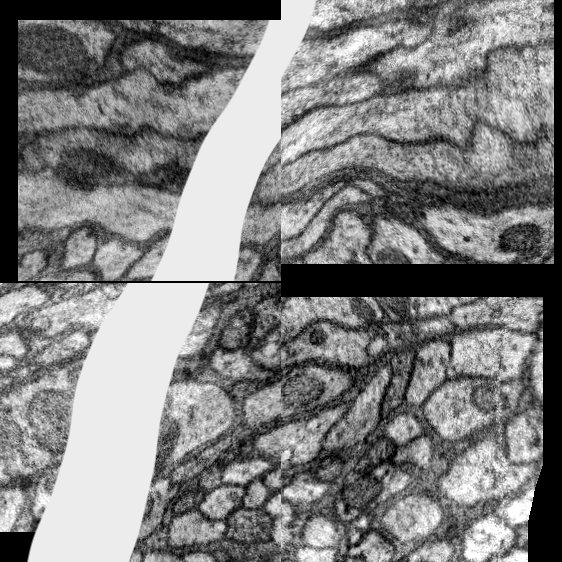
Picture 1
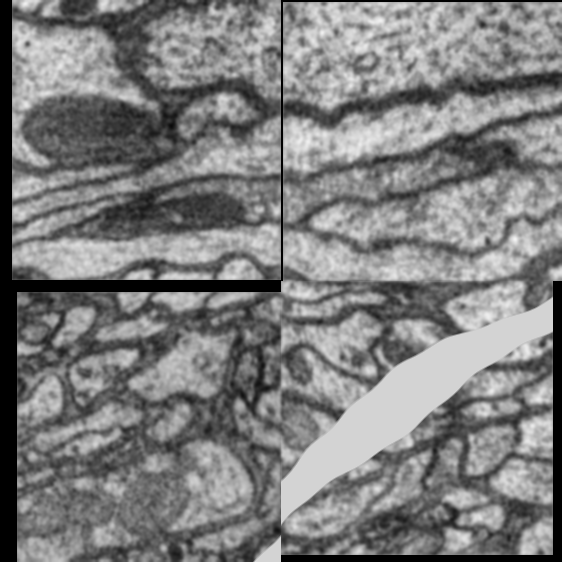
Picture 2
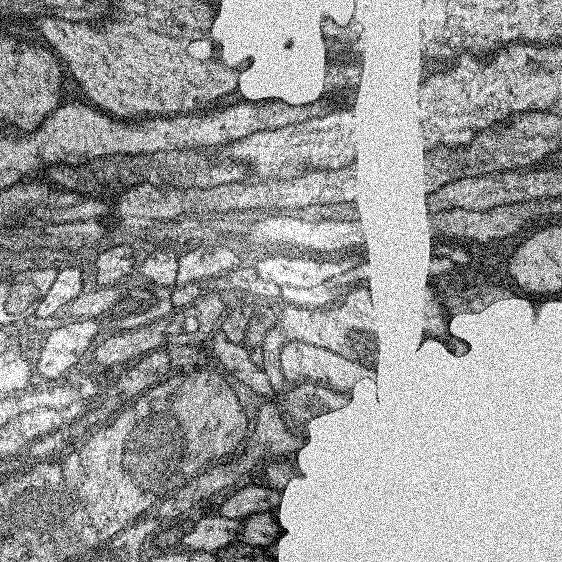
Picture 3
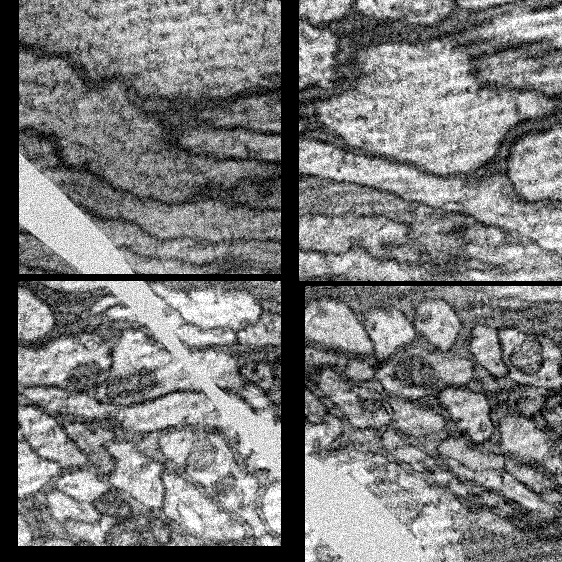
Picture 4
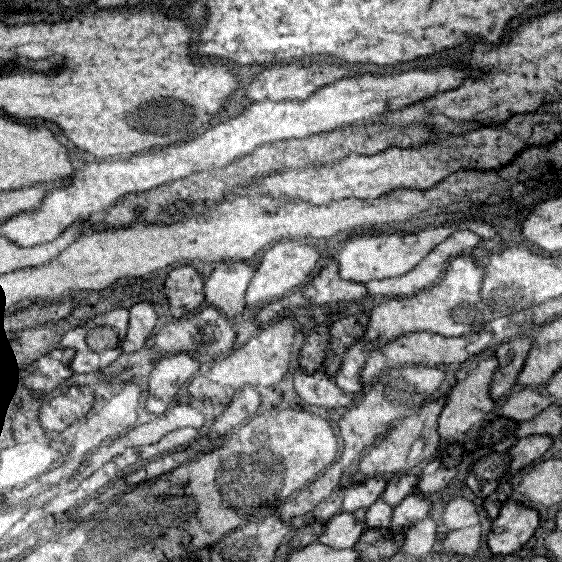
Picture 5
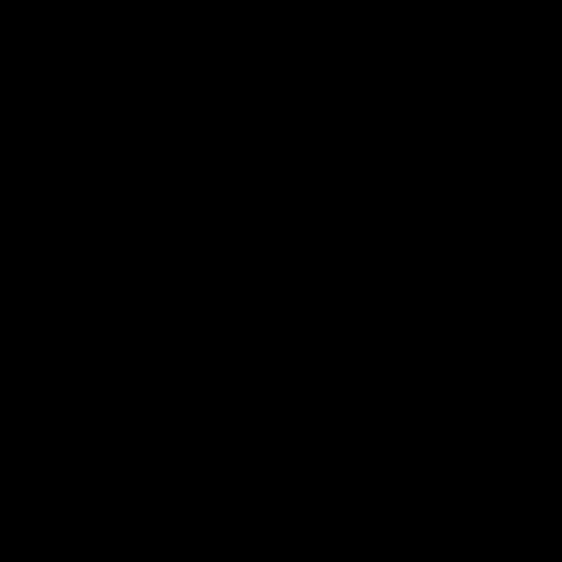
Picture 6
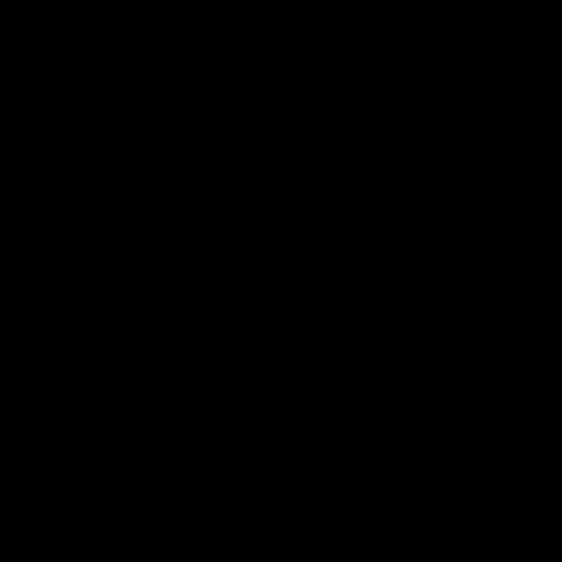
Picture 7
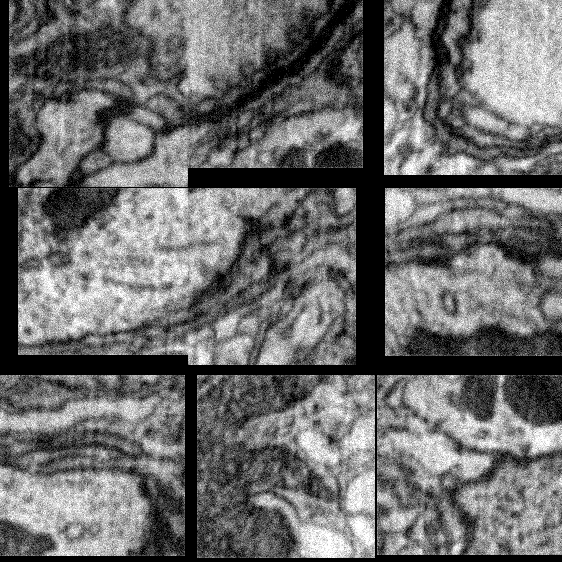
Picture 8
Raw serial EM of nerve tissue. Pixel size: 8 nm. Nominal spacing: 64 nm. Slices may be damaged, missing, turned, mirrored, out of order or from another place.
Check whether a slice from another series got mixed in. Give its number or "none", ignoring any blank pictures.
8

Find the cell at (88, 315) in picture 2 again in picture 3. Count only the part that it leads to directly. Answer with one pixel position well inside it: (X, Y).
(66, 286)

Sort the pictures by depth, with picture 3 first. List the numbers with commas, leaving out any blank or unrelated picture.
3, 4, 5, 1, 2

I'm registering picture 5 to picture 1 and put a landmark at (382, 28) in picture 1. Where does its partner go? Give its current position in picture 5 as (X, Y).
(438, 68)

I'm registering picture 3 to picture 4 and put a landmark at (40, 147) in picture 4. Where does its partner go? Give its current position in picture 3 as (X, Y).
(540, 124)

